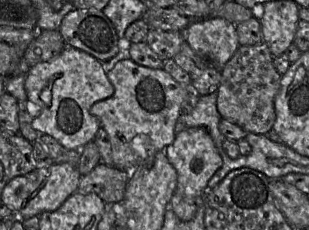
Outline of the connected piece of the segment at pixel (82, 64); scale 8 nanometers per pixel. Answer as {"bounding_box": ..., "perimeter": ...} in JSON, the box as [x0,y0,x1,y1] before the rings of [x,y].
{"bounding_box":[26,45,114,150],"perimeter":[[[65,45],[54,60],[41,62],[26,73],[27,100],[37,109],[32,127],[39,133],[53,137],[67,149],[80,150],[94,140],[100,121],[90,113],[93,104],[114,94],[114,86],[107,77],[106,66],[90,54]]]}

